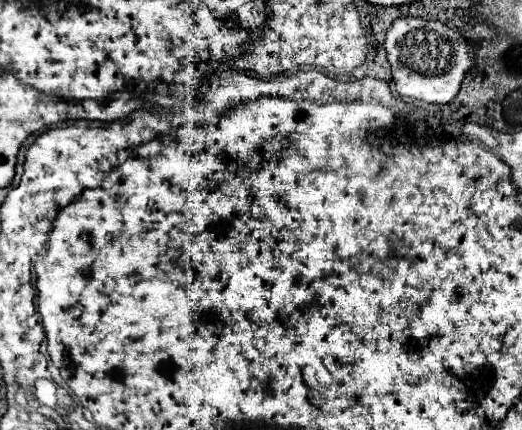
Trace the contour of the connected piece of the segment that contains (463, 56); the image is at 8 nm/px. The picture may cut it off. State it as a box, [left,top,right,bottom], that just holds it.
[386,17,472,103]

